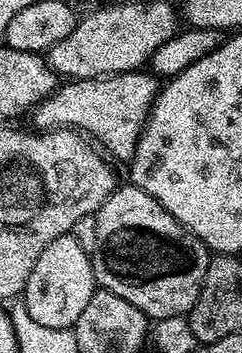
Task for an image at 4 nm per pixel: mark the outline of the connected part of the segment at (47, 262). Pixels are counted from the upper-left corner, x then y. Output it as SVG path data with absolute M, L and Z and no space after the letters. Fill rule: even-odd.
M69 232L58 236L58 240L50 240L50 244L42 248L42 256L34 260L30 280L26 280L22 305L36 323L43 324L46 328L71 330L97 289L91 253L83 251L82 245Z

